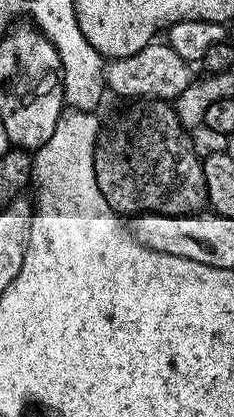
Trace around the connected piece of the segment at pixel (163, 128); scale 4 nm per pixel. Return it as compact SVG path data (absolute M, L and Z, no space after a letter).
M148 99L143 103L136 103L132 110L125 117L120 117L112 126L101 128L100 135L96 139L94 147L94 179L98 179L98 191L102 191L102 199L110 203L112 210L117 215L135 215L137 213L161 213L162 215L186 215L187 213L198 213L205 208L208 200L208 192L204 183L204 166L201 154L196 154L196 149L192 146L189 130L184 129L179 123L175 108L164 99Z

